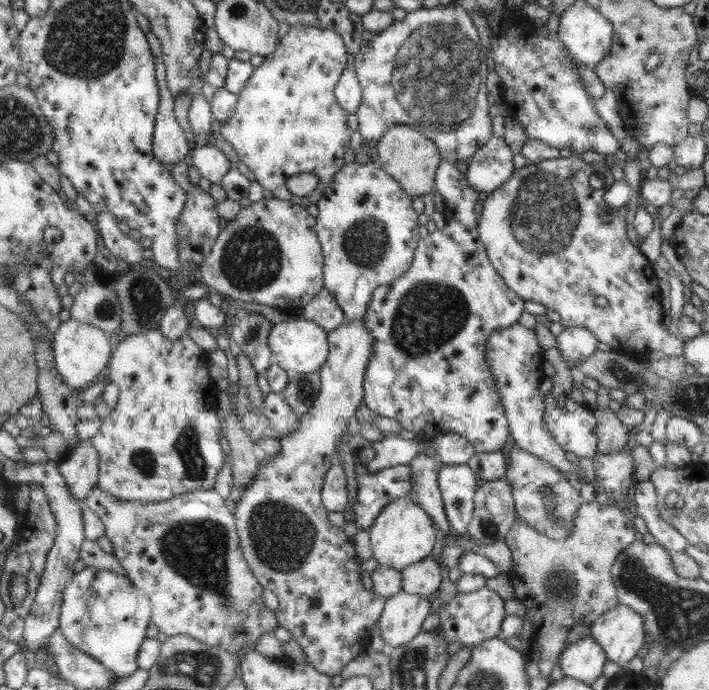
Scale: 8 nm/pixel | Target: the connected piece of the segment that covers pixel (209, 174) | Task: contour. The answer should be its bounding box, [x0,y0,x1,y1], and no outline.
[190,144,233,183]

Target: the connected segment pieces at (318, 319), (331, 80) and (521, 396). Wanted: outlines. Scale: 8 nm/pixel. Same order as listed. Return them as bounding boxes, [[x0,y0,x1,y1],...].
[[300,287,345,333],[218,25,352,207],[485,323,586,482]]

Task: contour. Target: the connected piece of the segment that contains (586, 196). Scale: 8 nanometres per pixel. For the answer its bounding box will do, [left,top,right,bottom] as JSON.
[477,153,686,362]

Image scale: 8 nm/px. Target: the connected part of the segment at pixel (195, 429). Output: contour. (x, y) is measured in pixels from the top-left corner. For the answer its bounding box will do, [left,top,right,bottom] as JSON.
[90,328,225,503]

